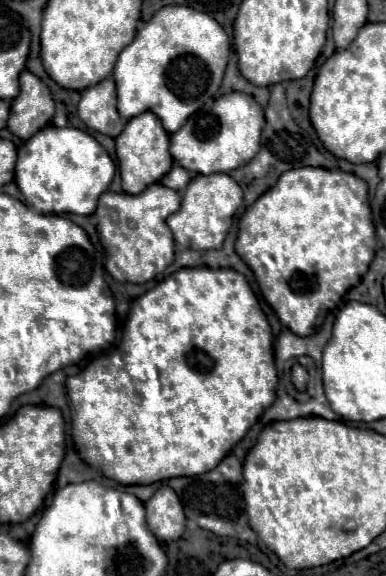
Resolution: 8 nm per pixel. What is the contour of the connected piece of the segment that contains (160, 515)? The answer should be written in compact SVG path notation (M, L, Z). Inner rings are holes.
M170 486L158 488L158 492L144 506L148 526L160 542L178 540L184 534L186 530L184 508Z

